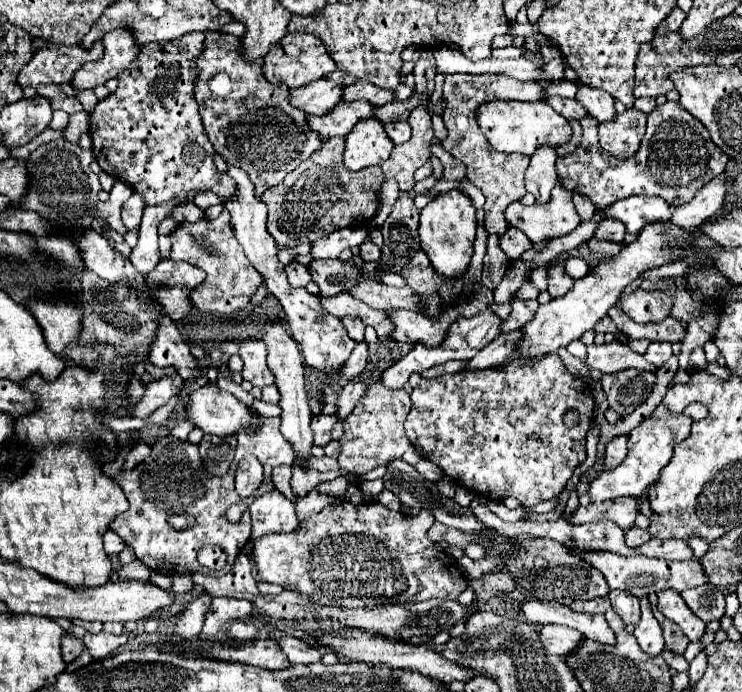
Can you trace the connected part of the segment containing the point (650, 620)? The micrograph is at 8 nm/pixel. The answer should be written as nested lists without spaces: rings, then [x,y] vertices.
[[[642,598],[640,604],[642,604],[642,618],[640,622],[636,624],[636,630],[634,630],[634,636],[642,648],[642,652],[646,652],[648,656],[658,656],[662,654],[664,650],[664,640],[662,640],[662,628],[658,624],[658,620],[654,618],[652,614],[652,608],[646,608],[646,600],[648,598]]]

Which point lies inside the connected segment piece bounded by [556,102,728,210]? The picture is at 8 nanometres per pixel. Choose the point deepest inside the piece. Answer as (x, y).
(682, 158)

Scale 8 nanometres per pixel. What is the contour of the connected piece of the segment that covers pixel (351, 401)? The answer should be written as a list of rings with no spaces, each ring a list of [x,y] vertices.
[[[348,382],[340,394],[338,394],[338,402],[336,402],[336,414],[338,420],[346,420],[350,416],[350,412],[354,410],[356,402],[362,398],[362,392],[366,392],[366,382]]]

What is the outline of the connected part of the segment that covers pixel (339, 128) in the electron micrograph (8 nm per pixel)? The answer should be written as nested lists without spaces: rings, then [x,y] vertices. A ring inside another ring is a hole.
[[[366,100],[358,102],[342,102],[334,112],[326,116],[310,116],[310,126],[316,128],[316,132],[324,132],[326,138],[332,136],[348,136],[348,132],[354,128],[354,124],[362,118],[374,118],[374,106]]]

